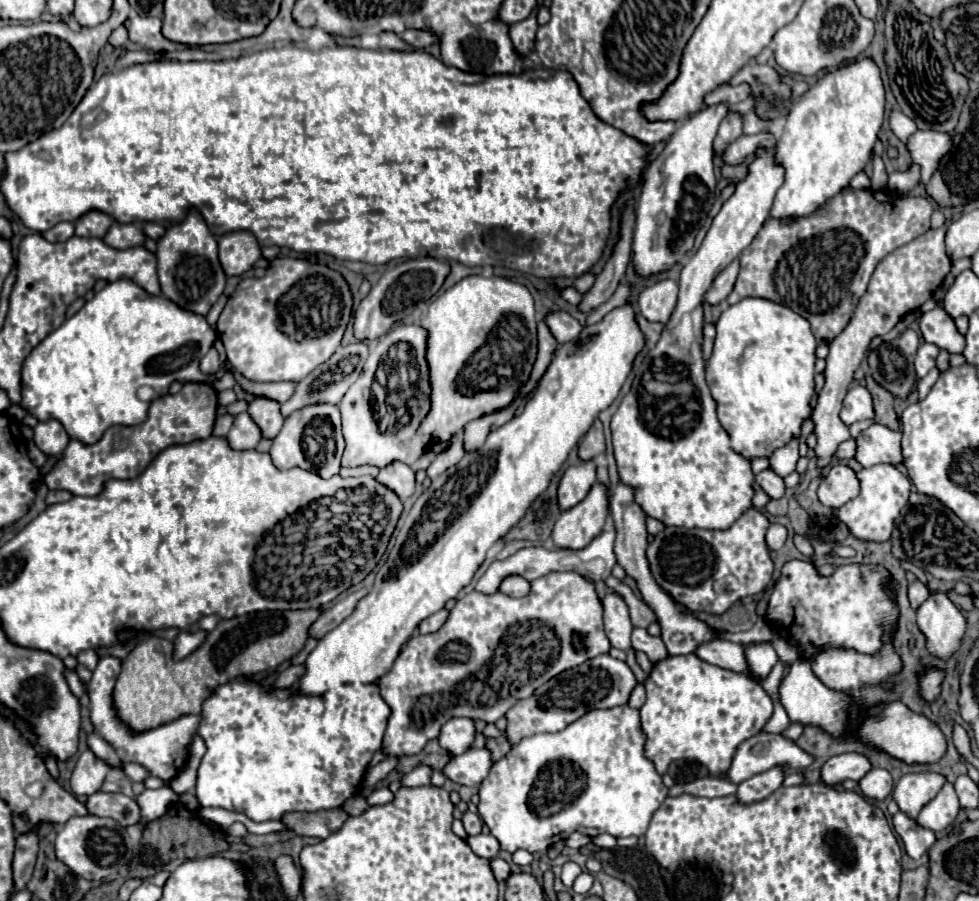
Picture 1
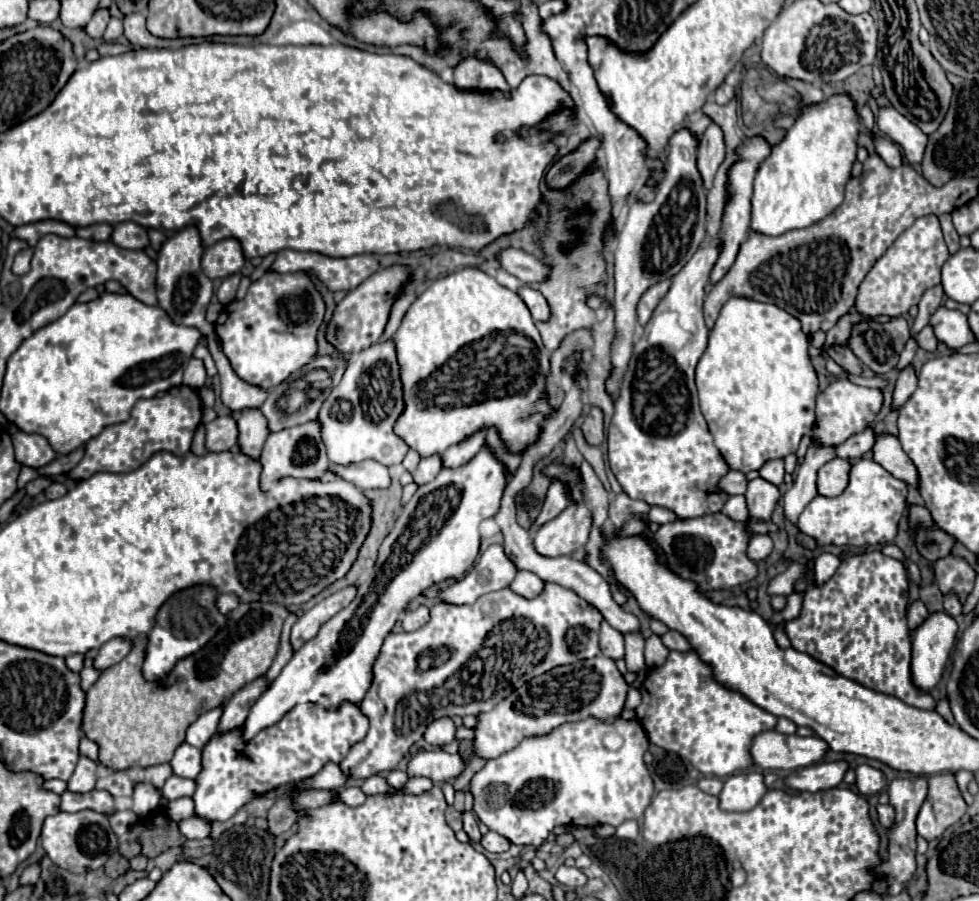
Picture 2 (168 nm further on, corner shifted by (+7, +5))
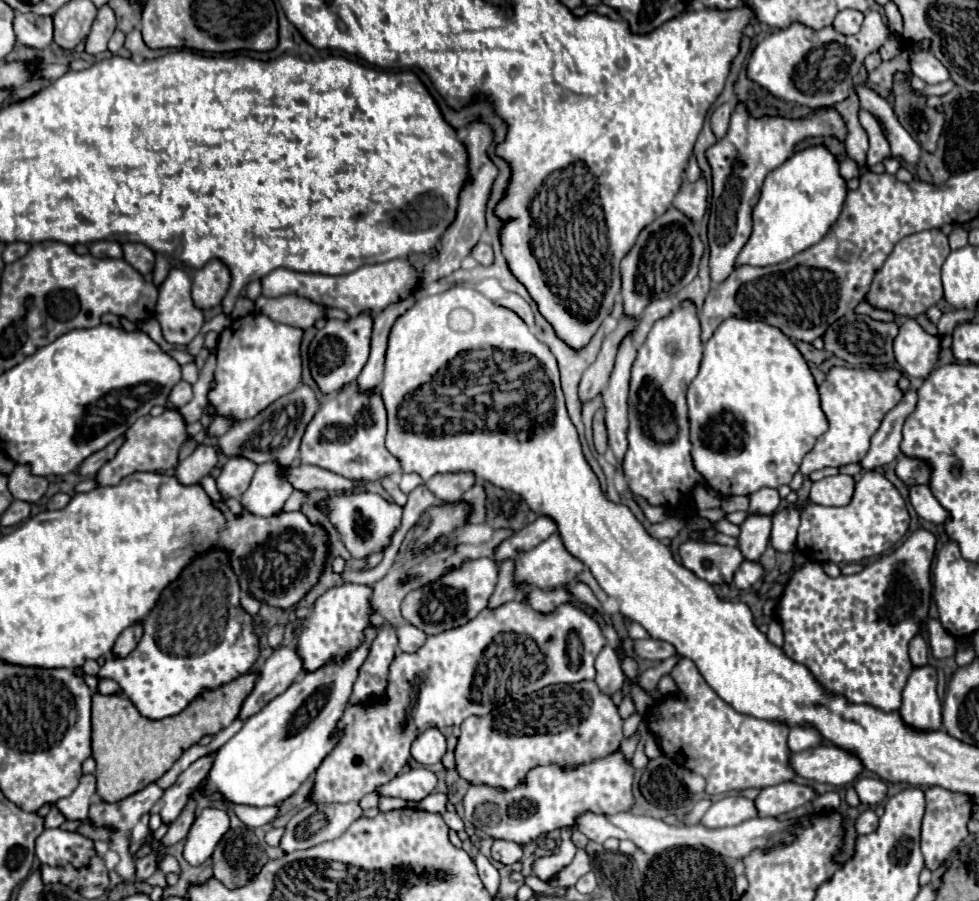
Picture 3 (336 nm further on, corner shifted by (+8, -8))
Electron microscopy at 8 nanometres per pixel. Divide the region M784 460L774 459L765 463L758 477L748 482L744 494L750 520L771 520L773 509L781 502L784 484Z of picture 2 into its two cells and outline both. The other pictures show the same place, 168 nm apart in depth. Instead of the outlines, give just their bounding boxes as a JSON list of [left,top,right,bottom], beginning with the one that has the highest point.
[[758,459,785,488],[744,477,783,520]]

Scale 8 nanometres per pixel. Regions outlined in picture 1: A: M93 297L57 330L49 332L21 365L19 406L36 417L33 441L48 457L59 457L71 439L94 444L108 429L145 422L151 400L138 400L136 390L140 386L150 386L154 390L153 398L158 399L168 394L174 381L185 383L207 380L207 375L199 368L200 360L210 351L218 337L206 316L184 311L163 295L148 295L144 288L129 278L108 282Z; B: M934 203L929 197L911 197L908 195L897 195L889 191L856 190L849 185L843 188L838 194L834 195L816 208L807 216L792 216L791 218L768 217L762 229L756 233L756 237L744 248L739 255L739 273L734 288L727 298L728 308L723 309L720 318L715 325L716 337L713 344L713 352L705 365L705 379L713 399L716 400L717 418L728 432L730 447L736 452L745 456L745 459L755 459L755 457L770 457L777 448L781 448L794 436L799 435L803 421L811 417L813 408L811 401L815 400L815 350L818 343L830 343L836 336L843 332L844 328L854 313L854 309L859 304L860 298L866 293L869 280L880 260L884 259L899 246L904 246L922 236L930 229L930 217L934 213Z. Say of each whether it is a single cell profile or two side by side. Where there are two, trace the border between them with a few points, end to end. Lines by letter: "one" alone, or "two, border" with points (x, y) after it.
A: two, border (37, 421), (51, 418), (57, 419), (70, 439)
B: two, border (729, 305), (748, 296), (764, 297), (781, 303), (799, 313), (807, 321), (817, 343)

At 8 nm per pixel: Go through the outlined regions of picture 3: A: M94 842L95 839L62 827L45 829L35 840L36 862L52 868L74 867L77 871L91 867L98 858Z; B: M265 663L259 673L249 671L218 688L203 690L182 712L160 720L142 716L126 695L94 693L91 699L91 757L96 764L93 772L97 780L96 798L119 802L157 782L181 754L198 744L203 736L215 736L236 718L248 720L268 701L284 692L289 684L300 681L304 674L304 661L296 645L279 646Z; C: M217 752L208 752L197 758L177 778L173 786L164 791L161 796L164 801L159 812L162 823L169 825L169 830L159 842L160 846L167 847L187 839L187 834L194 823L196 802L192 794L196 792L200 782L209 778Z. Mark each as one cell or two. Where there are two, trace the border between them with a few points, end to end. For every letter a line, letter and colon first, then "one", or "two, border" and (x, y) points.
A: one
B: two, border (258, 673), (253, 688), (241, 704), (237, 714), (239, 717)
C: two, border (191, 796), (181, 811), (169, 825)

